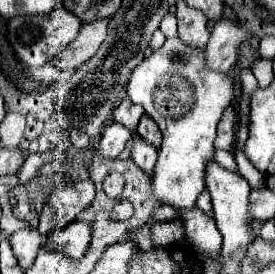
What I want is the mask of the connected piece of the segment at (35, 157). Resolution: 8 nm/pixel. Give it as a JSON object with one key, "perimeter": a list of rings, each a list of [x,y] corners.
{"perimeter":[[[31,153],[31,155],[25,159],[23,167],[17,171],[19,183],[27,183],[33,175],[37,175],[37,171],[41,169],[41,165],[45,165],[45,163],[51,161],[51,159],[53,159],[53,157],[51,157],[49,153]]]}

